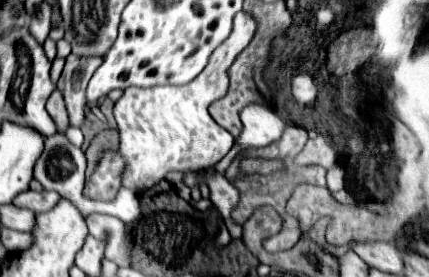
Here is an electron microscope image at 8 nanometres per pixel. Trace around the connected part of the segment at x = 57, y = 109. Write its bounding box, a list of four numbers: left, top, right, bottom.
[46,89,70,135]

